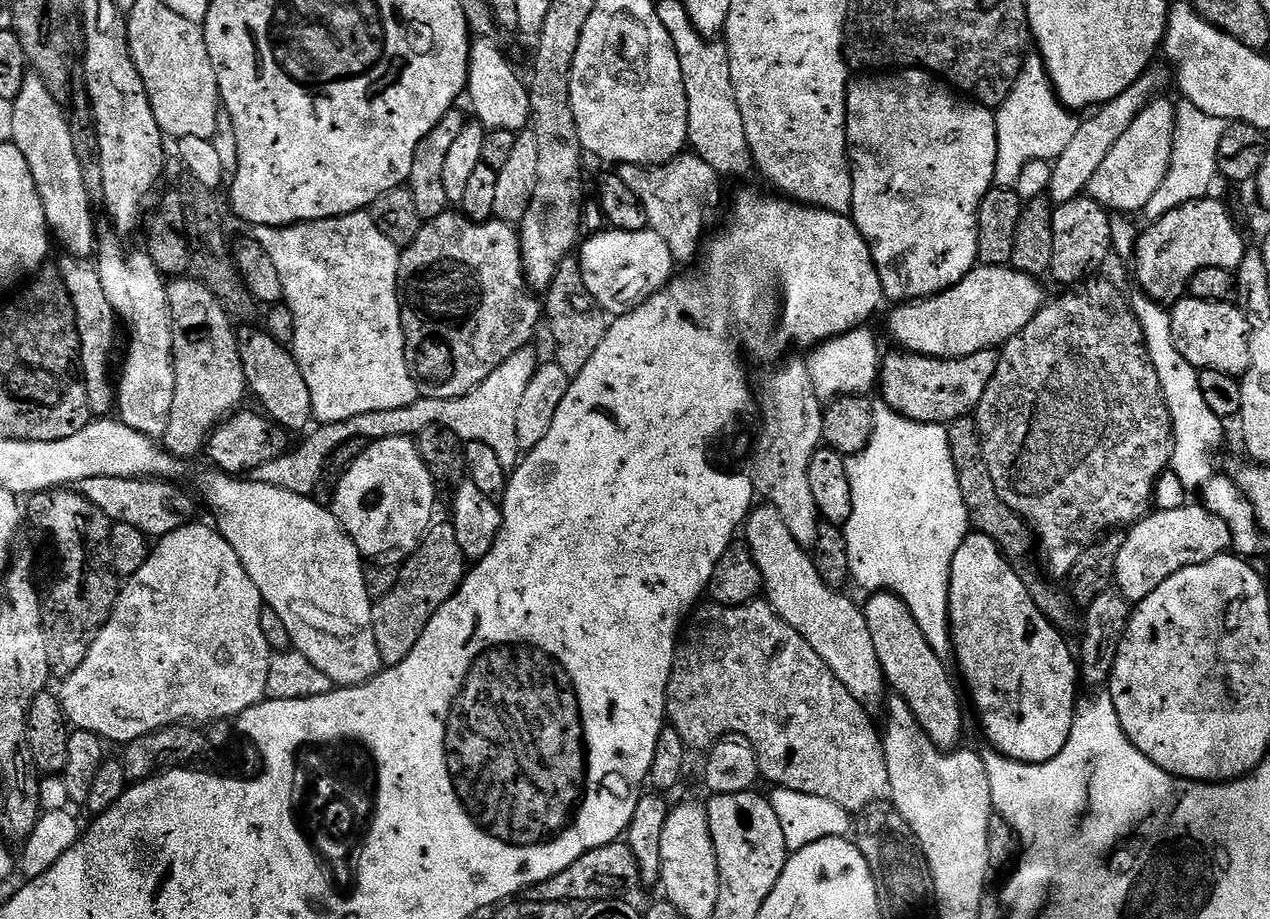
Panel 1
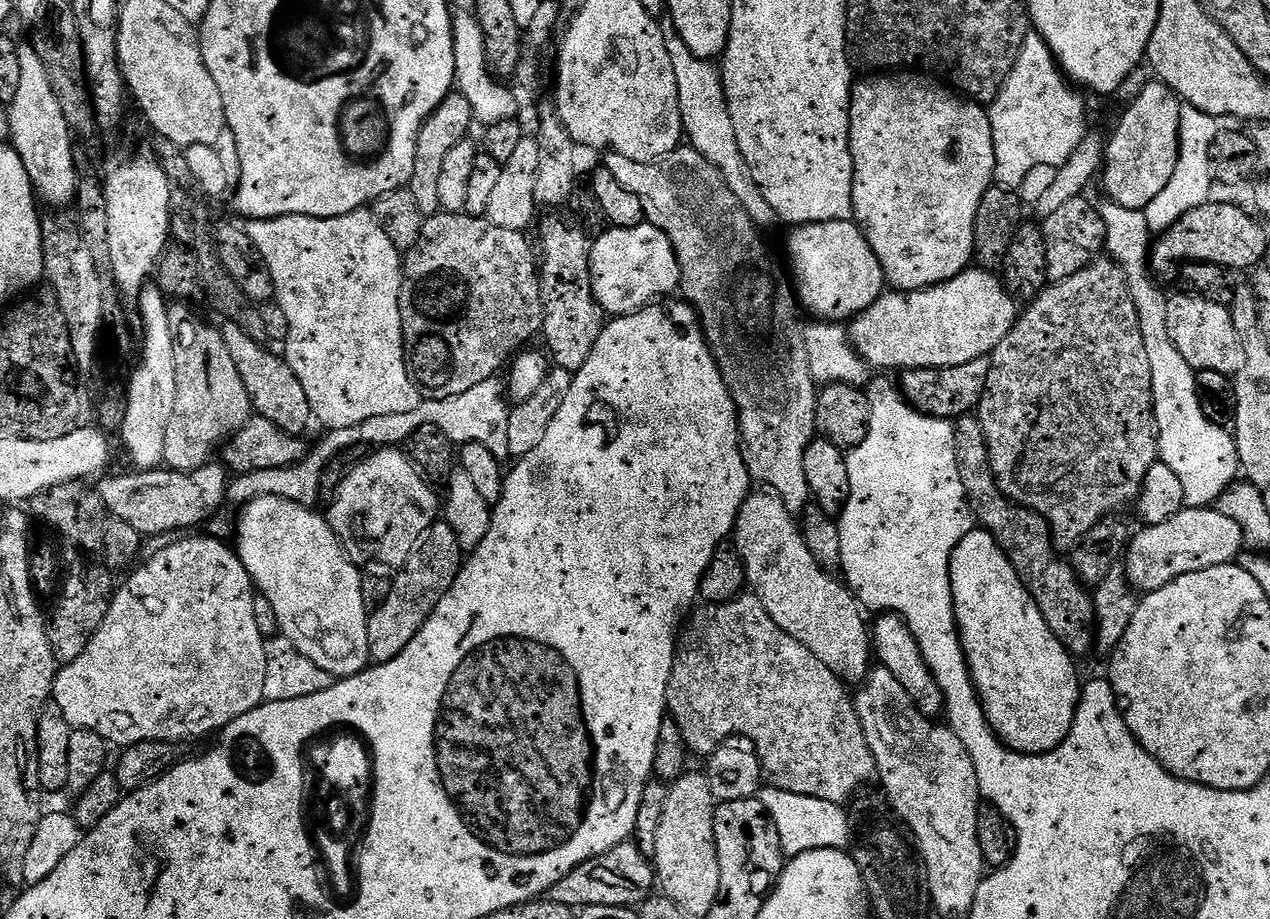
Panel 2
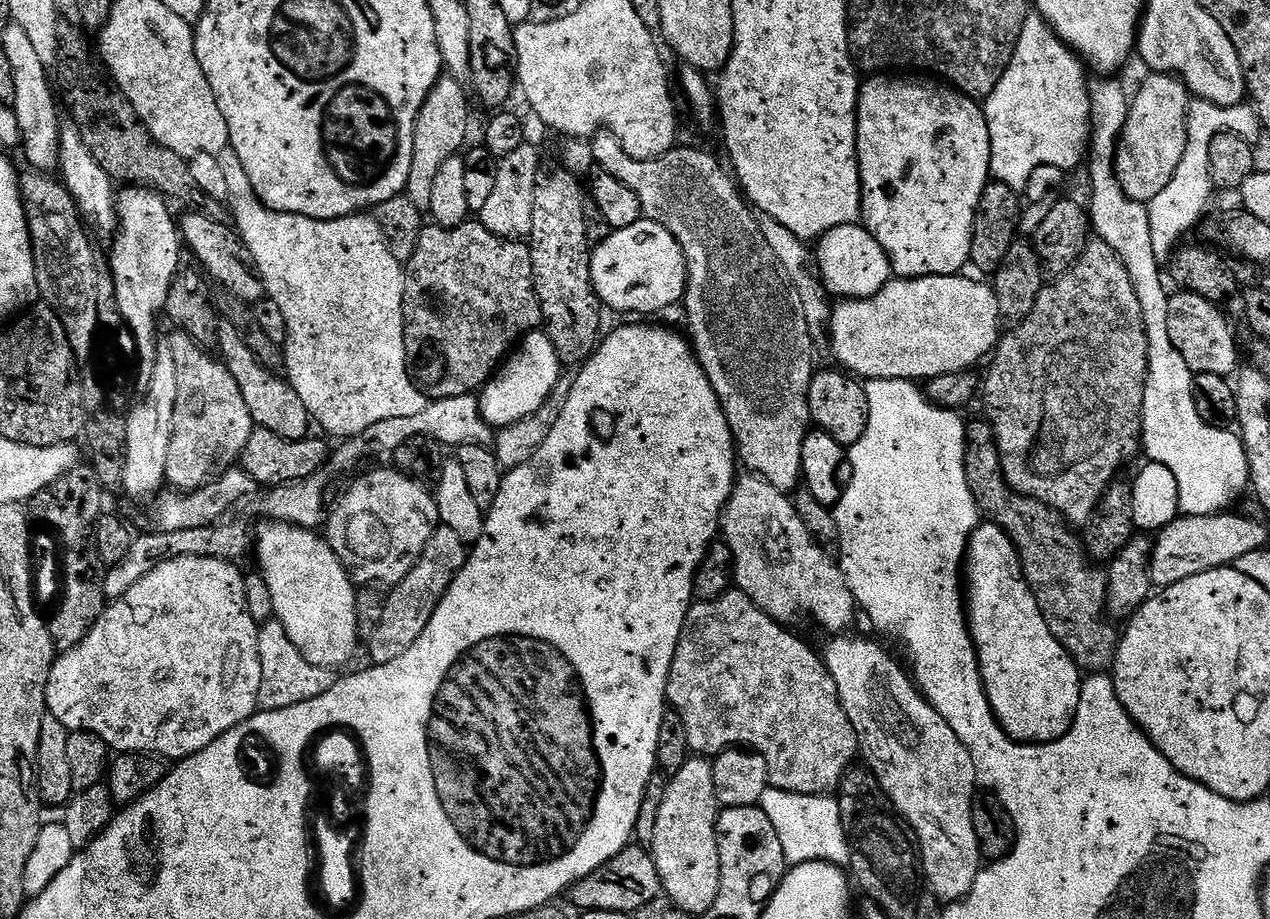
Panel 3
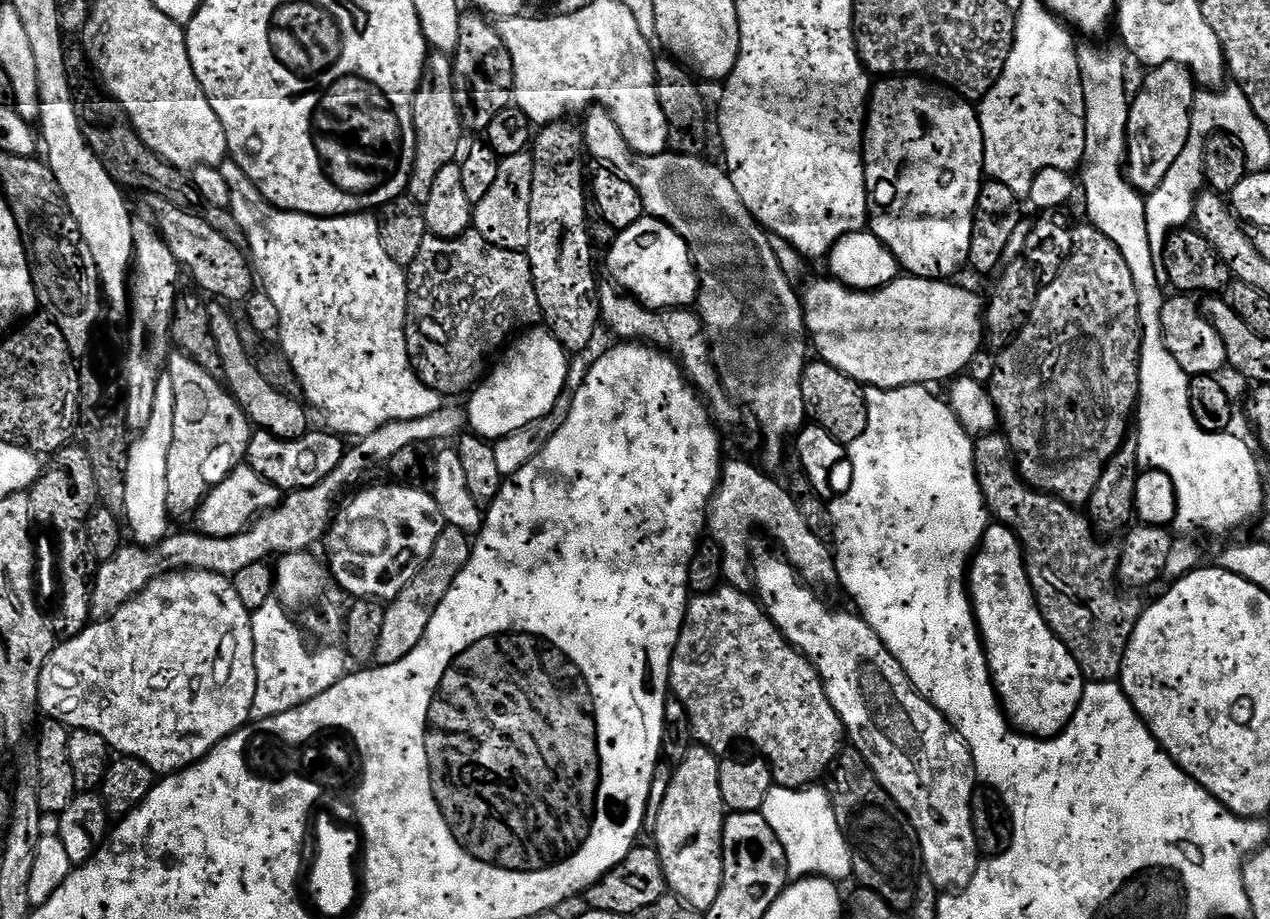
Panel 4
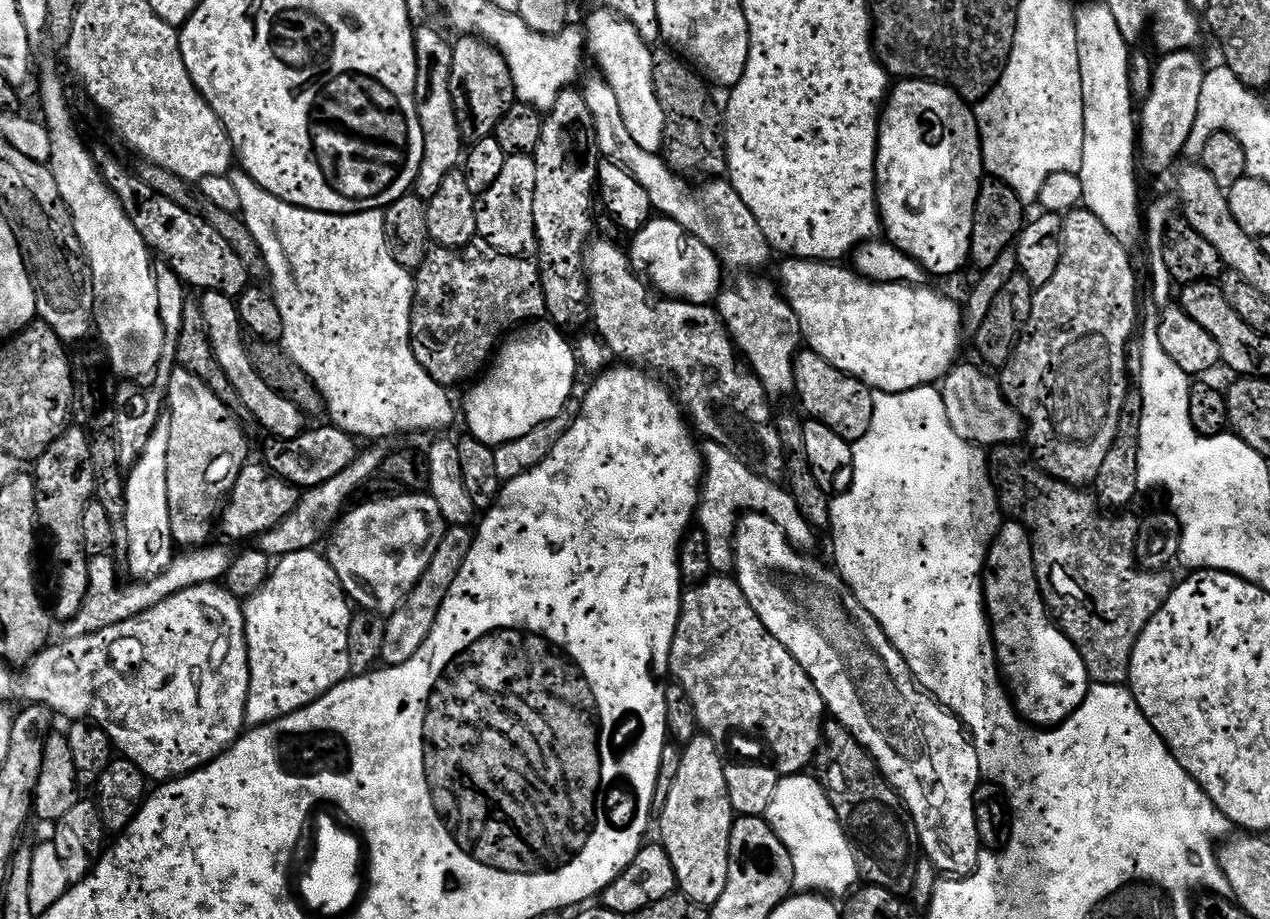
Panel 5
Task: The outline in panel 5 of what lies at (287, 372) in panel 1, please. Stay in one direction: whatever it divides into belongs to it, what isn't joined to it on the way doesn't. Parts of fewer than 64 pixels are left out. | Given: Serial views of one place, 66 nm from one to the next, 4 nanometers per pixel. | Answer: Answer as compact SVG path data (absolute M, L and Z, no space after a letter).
M204 292L198 303L202 310L202 318L206 318L206 330L210 334L210 342L214 354L218 358L218 366L230 378L230 386L238 390L238 398L242 398L247 415L252 415L269 433L269 437L285 440L298 438L306 430L306 415L282 394L276 393L262 382L258 370L250 360L246 332L240 322L240 310L237 301L231 296L223 296L220 292Z

